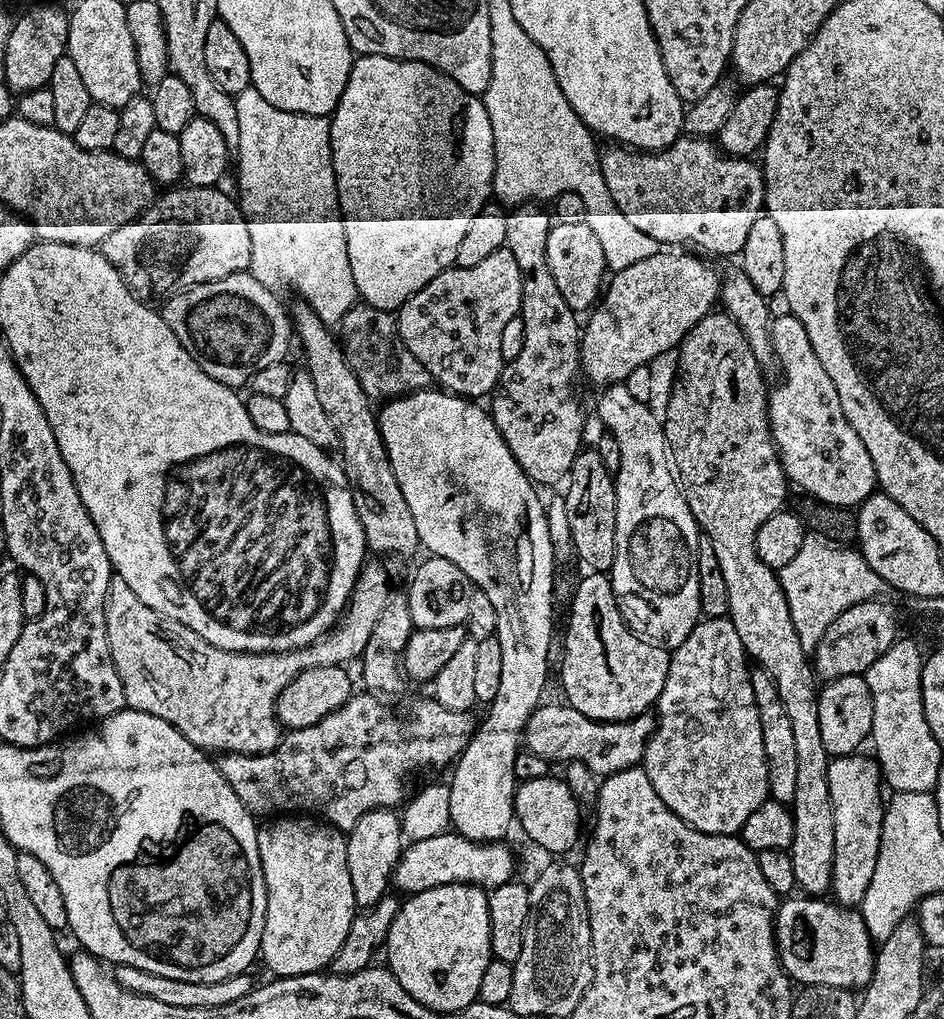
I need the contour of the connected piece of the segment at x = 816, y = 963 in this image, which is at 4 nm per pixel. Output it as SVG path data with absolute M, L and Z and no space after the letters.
M797 896L784 899L777 905L773 924L776 938L776 951L780 964L793 983L800 986L832 986L849 990L863 990L872 977L876 965L876 948L867 930L861 913L839 903L827 904L821 897Z

